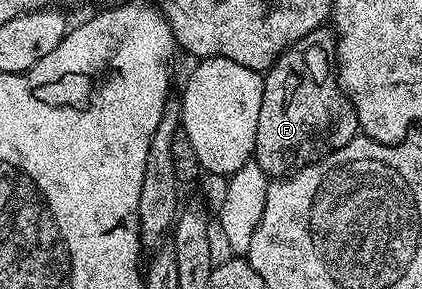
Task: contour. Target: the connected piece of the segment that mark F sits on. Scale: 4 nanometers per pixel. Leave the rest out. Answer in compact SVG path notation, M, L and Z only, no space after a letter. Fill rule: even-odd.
M322 27L311 31L303 39L294 41L264 74L263 103L259 107L252 160L269 179L281 179L290 171L304 169L306 165L312 165L325 154L332 153L334 149L343 147L346 141L352 141L358 136L359 126L353 105L341 92L334 62L330 60L334 53L334 34L328 28Z

